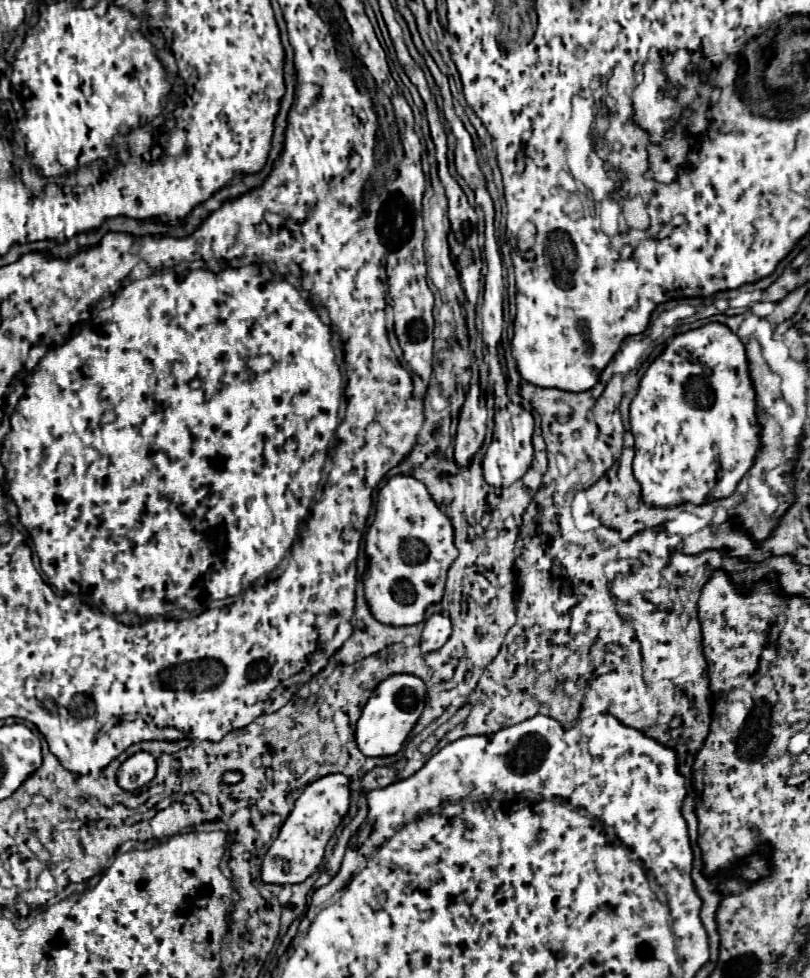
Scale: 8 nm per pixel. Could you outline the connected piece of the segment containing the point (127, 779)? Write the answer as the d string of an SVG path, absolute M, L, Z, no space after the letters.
M138 752L130 756L118 770L118 784L124 790L136 790L144 784L148 784L154 778L156 762L154 756L148 752Z

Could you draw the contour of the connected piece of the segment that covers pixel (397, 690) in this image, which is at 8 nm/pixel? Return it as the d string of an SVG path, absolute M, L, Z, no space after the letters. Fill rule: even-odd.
M394 674L378 684L372 698L362 710L362 716L356 724L356 742L358 750L364 756L394 756L400 752L404 740L412 732L426 704L426 686L418 676L412 674Z

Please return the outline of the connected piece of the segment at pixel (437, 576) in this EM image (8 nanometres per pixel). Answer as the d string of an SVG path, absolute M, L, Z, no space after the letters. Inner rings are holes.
M394 476L378 494L376 518L366 534L370 568L364 592L376 620L390 626L408 626L424 620L430 604L444 596L446 574L458 556L450 518L432 502L426 486L412 476Z

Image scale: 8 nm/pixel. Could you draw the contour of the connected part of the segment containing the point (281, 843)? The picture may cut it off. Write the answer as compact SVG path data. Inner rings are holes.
M330 774L324 776L302 792L302 796L296 800L294 810L286 818L284 826L280 828L278 838L266 852L262 860L262 880L268 884L300 884L308 876L316 872L324 858L324 848L328 840L332 838L334 830L342 822L342 818L348 814L350 808L350 788L348 778L344 774Z

